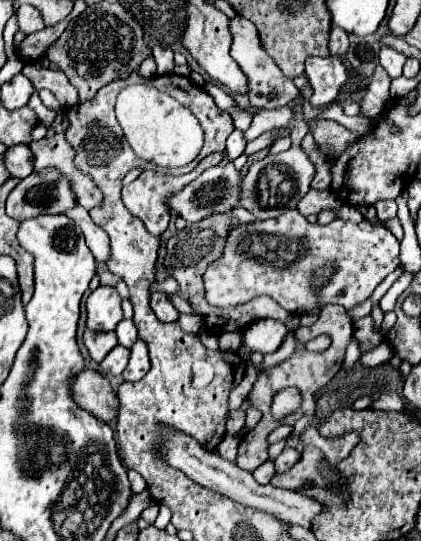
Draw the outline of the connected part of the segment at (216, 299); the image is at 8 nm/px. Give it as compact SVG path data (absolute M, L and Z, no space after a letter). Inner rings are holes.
M292 208L292 210L286 210L280 218L254 222L254 224L242 224L236 230L232 230L232 234L228 236L228 246L224 248L222 258L218 262L214 262L212 266L208 266L208 270L204 274L206 300L216 308L228 308L228 306L238 306L242 302L248 302L250 298L266 294L272 300L276 300L284 310L298 314L298 316L308 312L318 302L322 306L338 304L344 308L352 308L352 306L364 302L366 298L370 298L374 288L390 272L394 272L398 268L398 252L400 252L400 242L384 226L376 226L366 220L362 220L360 224L354 224L350 220L340 220L340 218L332 220L326 226L320 226L320 224L310 224L298 212L298 208ZM330 262L338 266L338 274L334 274L332 280L320 290L320 298L318 298L310 290L310 274L316 266L330 264Z

